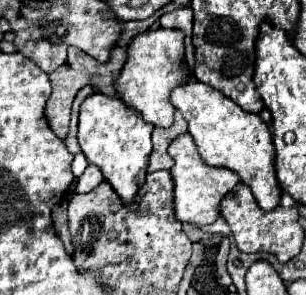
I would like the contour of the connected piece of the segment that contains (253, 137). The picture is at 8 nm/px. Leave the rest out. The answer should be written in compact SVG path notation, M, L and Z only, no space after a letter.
M191 81L183 87L177 87L171 97L171 103L189 121L189 133L201 153L201 159L211 167L227 167L235 171L241 181L251 187L253 197L261 209L271 211L273 207L277 207L281 199L281 187L277 183L273 163L273 135L263 123L263 119L255 113L243 111L221 91L199 81Z

